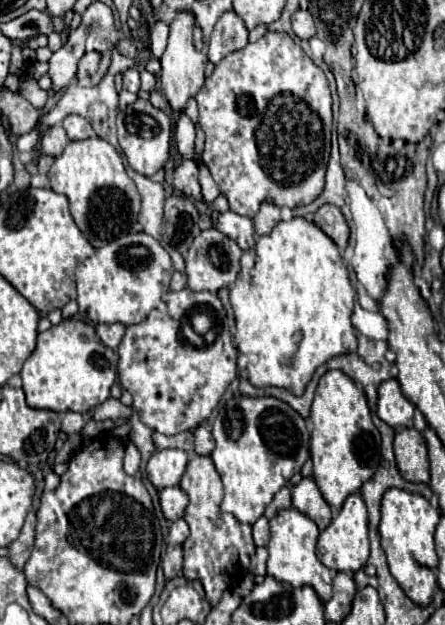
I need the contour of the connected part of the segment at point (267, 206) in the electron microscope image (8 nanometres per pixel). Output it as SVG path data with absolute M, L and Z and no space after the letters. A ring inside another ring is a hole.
M261 203L259 213L253 217L257 235L267 235L279 221L281 221L281 213L279 213L279 207L273 203Z

